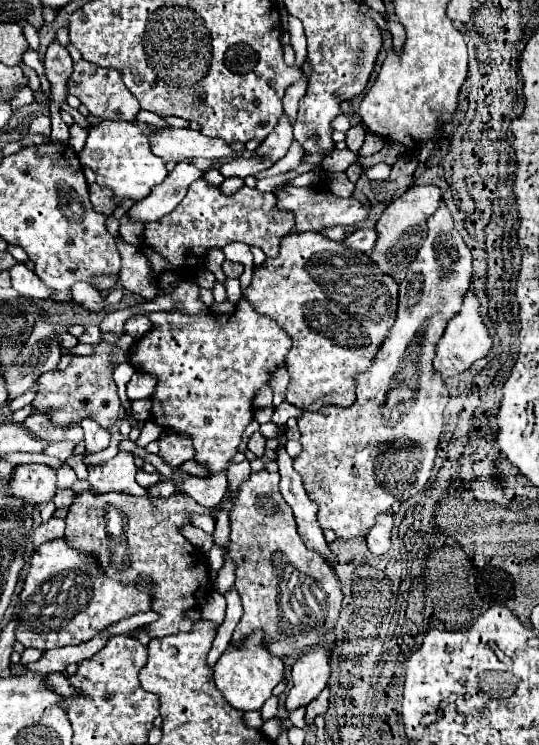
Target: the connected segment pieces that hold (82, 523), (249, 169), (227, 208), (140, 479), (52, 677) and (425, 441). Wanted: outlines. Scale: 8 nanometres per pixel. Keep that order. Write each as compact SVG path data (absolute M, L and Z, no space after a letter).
M242 461L242 463L234 463L228 469L228 489L226 495L222 497L222 501L216 507L202 507L200 503L196 503L190 495L186 493L174 493L168 499L150 499L150 497L134 497L128 493L108 493L108 495L100 495L100 497L90 497L90 491L80 493L80 497L74 501L74 505L70 507L70 513L66 517L66 533L64 539L68 541L68 545L72 545L72 549L82 551L90 557L96 557L96 561L100 563L100 569L104 571L104 575L124 583L124 585L140 585L140 577L148 575L152 579L150 583L150 595L152 595L152 611L158 613L158 621L152 621L150 625L144 625L136 631L136 639L142 645L148 645L150 639L154 637L166 637L166 635L174 635L180 631L192 631L194 621L190 617L186 617L188 611L198 609L202 605L202 601L206 599L206 595L212 591L212 579L208 573L208 563L206 563L206 555L204 551L196 549L182 533L180 529L184 525L192 523L192 517L196 513L200 515L210 515L212 519L218 517L220 511L230 513L232 505L236 501L236 493L240 483L244 483L244 479L250 477L250 461Z
M286 115L280 117L276 129L266 137L266 141L260 143L260 147L254 151L256 155L250 159L234 159L230 163L224 163L220 167L220 173L224 177L246 177L246 175L258 175L264 169L270 169L278 159L286 155L286 151L292 145L292 125L288 123Z
M204 179L194 181L182 199L182 203L158 221L146 223L140 243L142 253L152 263L152 279L164 271L182 273L186 253L204 255L210 247L224 247L232 241L244 241L246 245L258 245L268 257L278 255L280 237L288 235L294 227L294 213L276 209L276 195L262 193L258 189L242 187L234 195L222 195L218 187L208 185Z
M137 469L135 475L137 483L144 487L148 488L150 485L154 485L154 483L158 483L158 479L160 479L160 475L154 471L154 473L148 473L144 469Z
M55 672L48 674L46 683L54 690L54 692L63 697L71 697L78 693L62 673Z
M440 203L438 211L428 217L428 237L412 261L406 279L400 283L396 321L380 345L368 371L356 375L356 401L350 407L324 405L318 411L302 409L298 419L302 453L294 459L294 469L302 475L308 497L318 505L318 521L322 529L332 529L338 537L364 537L380 511L390 511L398 501L420 493L434 467L436 447L444 433L444 407L448 391L440 375L432 369L436 341L444 333L444 325L460 311L464 293L470 289L472 257L460 235L454 235L454 223L448 207Z

